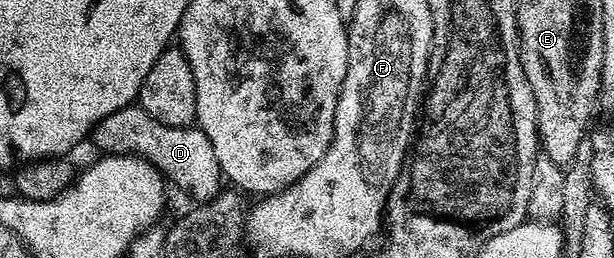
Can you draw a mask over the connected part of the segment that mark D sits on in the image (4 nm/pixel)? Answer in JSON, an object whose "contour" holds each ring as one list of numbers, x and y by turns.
{"contour":[[135,103,125,105,120,111,112,111,112,115,108,115,104,119,100,119,92,130,92,141,94,137,94,145,102,155,137,155,149,161,167,182,179,185,184,192,190,197,195,197,195,202,210,201,223,188,224,178,222,168,218,165,218,160,214,154,212,143,208,139,208,135,204,135,204,131,197,127,183,127,181,125,165,125,156,119,152,119,152,115,148,115,148,111,144,111,142,106]]}

